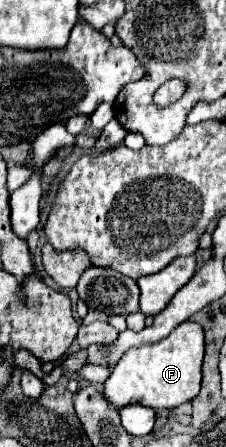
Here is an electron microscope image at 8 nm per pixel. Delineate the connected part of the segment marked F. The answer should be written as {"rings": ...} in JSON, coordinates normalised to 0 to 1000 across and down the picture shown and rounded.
{"rings":[[[805,720],[735,761],[699,770],[646,770],[646,779],[602,779],[540,801],[496,837],[469,850],[460,890],[513,908],[549,913],[566,904],[619,904],[673,917],[788,913],[814,899],[841,899],[885,877],[885,819],[903,796],[903,743],[867,720]]]}

